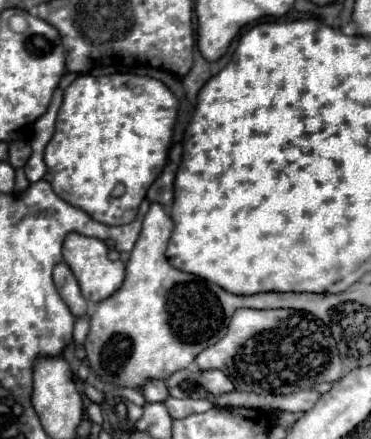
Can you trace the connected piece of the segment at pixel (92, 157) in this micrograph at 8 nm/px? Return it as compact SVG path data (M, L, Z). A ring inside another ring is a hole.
M111 73L99 77L79 75L65 89L53 139L45 147L43 159L47 173L43 179L63 201L83 209L95 221L105 225L131 223L147 195L147 189L157 179L167 161L177 107L179 103L171 89L153 77L141 77L133 73Z

